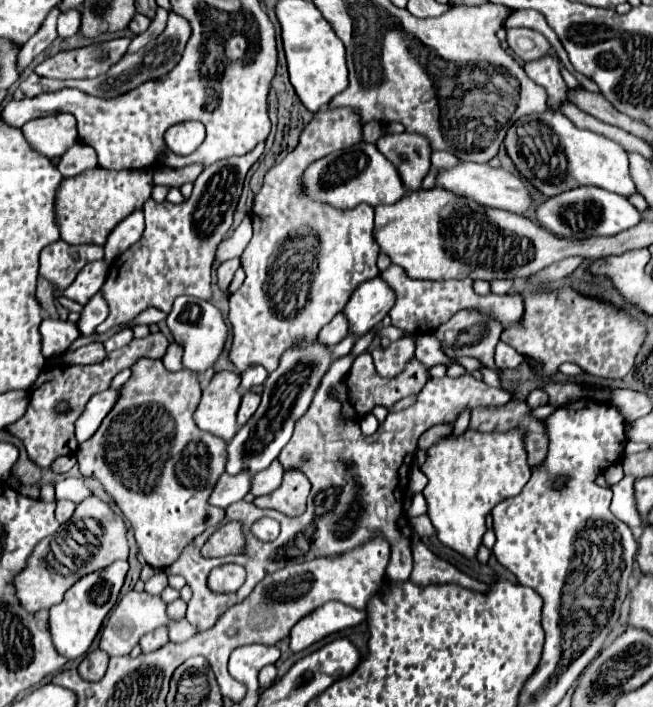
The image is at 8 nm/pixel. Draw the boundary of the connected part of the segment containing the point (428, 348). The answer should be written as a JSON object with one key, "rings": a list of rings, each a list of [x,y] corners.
{"rings":[[[431,334],[421,336],[415,346],[417,346],[415,358],[425,366],[425,370],[431,370],[431,368],[437,366],[437,364],[447,364],[447,366],[449,366],[449,364],[453,364],[453,362],[461,362],[461,360],[447,358],[447,356],[443,354],[443,350],[439,348],[437,338],[433,338]]]}

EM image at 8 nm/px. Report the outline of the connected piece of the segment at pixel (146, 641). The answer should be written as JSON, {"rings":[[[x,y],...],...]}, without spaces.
{"rings":[[[161,626],[161,628],[157,628],[157,630],[149,632],[149,634],[145,634],[145,636],[141,638],[139,646],[141,646],[141,652],[147,654],[147,652],[153,652],[153,650],[161,648],[161,646],[167,644],[167,642],[169,642],[169,638],[167,638],[167,628]]]}

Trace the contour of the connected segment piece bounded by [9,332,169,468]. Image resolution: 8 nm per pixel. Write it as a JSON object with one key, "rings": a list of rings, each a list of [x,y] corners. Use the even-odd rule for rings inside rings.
{"rings":[[[153,332],[145,338],[135,338],[131,344],[113,350],[107,354],[107,358],[95,366],[47,366],[37,382],[31,388],[31,402],[29,408],[25,412],[23,418],[19,418],[15,424],[9,426],[9,432],[19,436],[27,448],[27,454],[31,460],[35,460],[39,466],[49,468],[51,462],[57,456],[71,456],[77,450],[77,440],[73,434],[73,424],[79,418],[79,414],[83,412],[87,400],[109,388],[111,378],[121,372],[123,368],[129,368],[135,360],[139,358],[163,358],[165,350],[167,350],[169,340],[161,334],[161,332]],[[59,402],[67,402],[67,410],[63,414],[59,414]]]}

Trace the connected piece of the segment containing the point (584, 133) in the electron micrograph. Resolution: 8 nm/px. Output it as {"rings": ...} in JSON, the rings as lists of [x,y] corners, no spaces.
{"rings":[[[553,110],[519,118],[519,122],[515,122],[507,132],[505,150],[521,176],[545,196],[555,196],[585,184],[593,184],[621,196],[637,192],[629,176],[627,152],[617,142],[591,130],[579,130],[569,118]]]}

